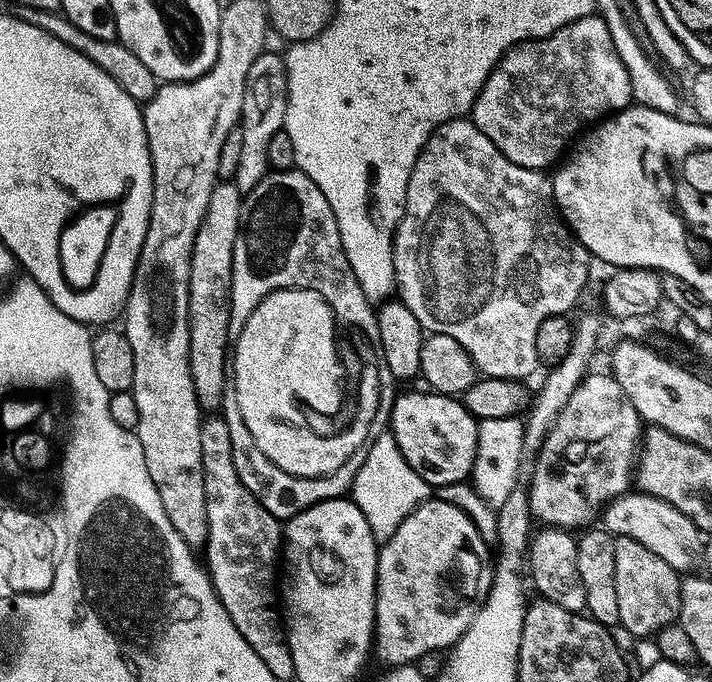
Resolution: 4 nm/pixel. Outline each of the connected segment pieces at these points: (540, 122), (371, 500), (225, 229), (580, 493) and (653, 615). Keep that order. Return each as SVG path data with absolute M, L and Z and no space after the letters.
M589 14L550 36L510 49L487 76L470 119L510 162L548 170L565 155L571 136L579 137L586 126L632 101L629 74L614 49L609 28L598 14Z
M386 431L378 439L371 441L363 453L364 461L352 483L350 498L362 510L366 522L370 525L370 534L374 534L377 542L383 542L402 526L402 522L419 504L423 504L430 496L430 485L420 477L402 458L402 450L398 450L398 442Z
M218 182L210 194L210 206L206 206L206 214L202 218L202 226L198 226L198 234L194 238L194 250L190 258L190 374L197 378L203 376L220 376L230 368L230 337L228 323L230 322L230 294L232 293L232 267L234 266L234 242L238 238L238 226L240 225L240 211L244 205L244 196L235 188L235 183Z
M593 371L570 394L570 402L558 414L546 434L532 464L532 477L526 480L528 502L533 521L565 530L584 530L601 515L605 505L616 496L627 493L634 484L638 449L642 444L642 421L638 410L630 406L630 398L622 394L622 386L610 374Z
M617 536L614 542L614 587L618 590L618 618L619 627L625 628L632 638L655 637L667 624L677 623L680 615L680 582L681 573L672 569L669 563L653 551L648 550L634 538Z

